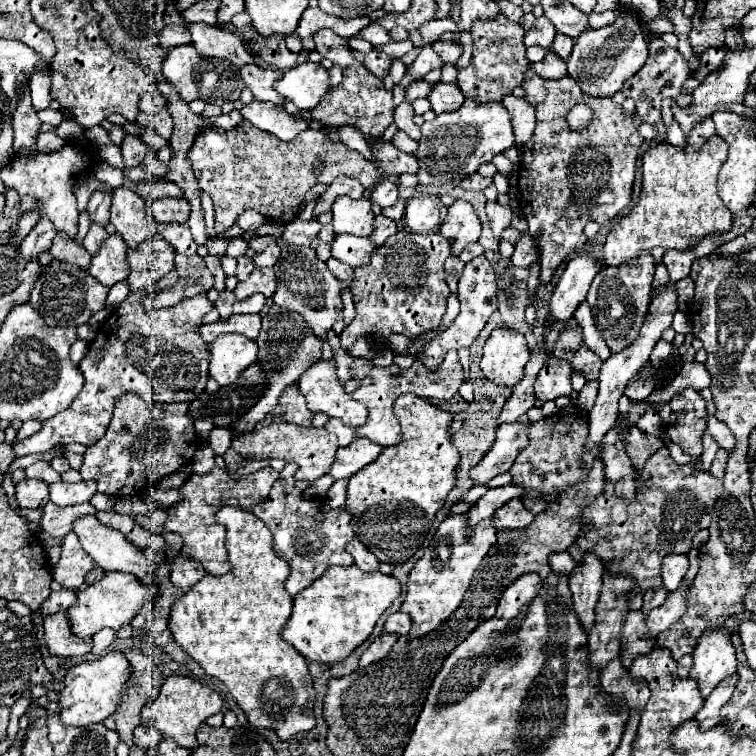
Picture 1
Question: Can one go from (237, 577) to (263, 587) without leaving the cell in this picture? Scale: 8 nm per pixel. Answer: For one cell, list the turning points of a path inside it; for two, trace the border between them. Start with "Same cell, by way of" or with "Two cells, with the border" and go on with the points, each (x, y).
Same cell, by way of (248, 584)

